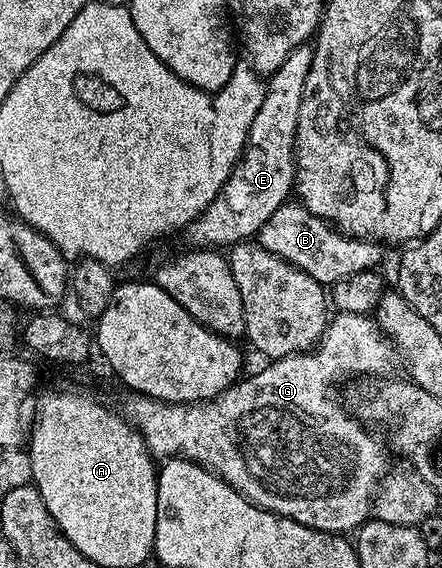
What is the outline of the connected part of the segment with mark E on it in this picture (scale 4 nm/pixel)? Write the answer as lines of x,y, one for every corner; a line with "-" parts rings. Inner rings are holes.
310,43
297,46
266,81
267,93
261,110
257,110
257,118
253,118
253,126
249,126
247,144
238,164
223,183
217,198
186,226
185,235
192,249
227,250
250,241
258,237
261,226
273,218
273,210
288,203
295,187
295,135
301,98
305,94
305,78
309,78
314,53

